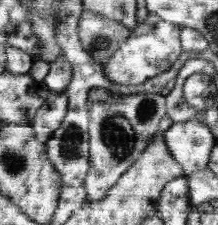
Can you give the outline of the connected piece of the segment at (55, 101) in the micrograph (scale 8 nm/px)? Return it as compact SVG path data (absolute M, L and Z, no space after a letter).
M49 95L46 99L44 106L39 110L39 115L31 126L39 143L46 143L52 132L60 127L62 119L64 119L66 105L68 105L68 101L65 99L65 95Z

